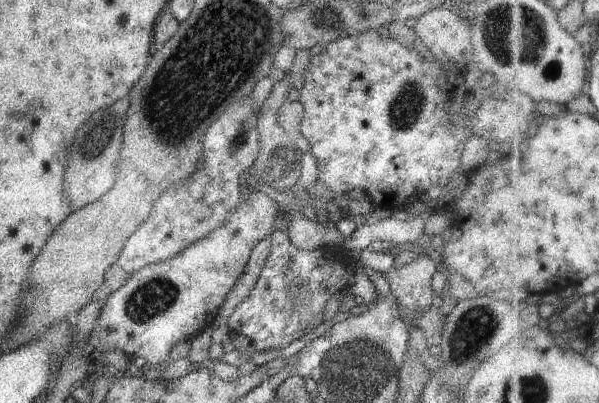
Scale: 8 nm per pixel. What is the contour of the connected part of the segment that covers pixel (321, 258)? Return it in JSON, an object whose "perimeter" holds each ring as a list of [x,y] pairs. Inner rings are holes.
{"perimeter":[[[276,228],[270,237],[273,239],[271,252],[265,260],[265,266],[261,269],[255,288],[235,307],[226,322],[230,330],[238,331],[245,338],[249,338],[250,344],[257,352],[283,351],[294,340],[305,336],[308,331],[323,328],[323,313],[327,300],[332,296],[350,294],[345,290],[346,271],[357,266],[353,255],[345,256],[345,247],[322,246],[311,251],[300,250],[290,242],[285,228]],[[293,284],[303,284],[309,290],[313,302],[307,308],[307,312],[293,310],[293,296],[289,290]]]}

